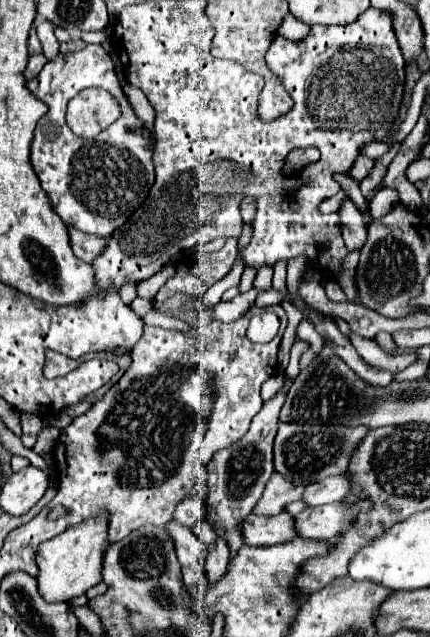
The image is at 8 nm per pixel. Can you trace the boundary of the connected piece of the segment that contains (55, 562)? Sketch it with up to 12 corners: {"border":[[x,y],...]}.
{"border":[[110,514],[42,542],[38,588],[66,602],[102,582]]}

